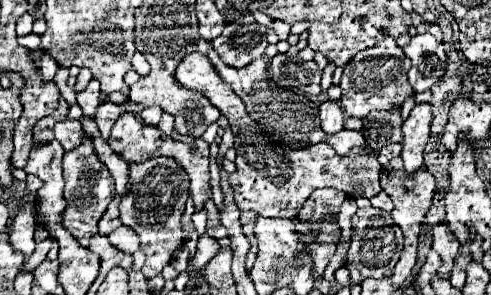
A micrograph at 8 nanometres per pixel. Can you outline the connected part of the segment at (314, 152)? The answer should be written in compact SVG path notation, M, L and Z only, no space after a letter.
M190 54L184 58L178 68L176 68L176 82L182 88L190 90L200 90L204 96L228 118L230 128L234 132L234 150L238 152L236 156L236 172L228 176L228 184L234 192L234 202L240 210L240 223L252 248L246 256L246 268L254 264L257 253L257 240L253 233L256 216L276 216L276 218L292 218L298 216L304 200L312 194L314 188L324 188L332 186L338 190L344 190L348 196L354 198L372 198L380 192L378 184L378 174L380 174L380 164L376 160L374 152L364 152L364 150L352 150L348 156L338 156L330 144L322 142L316 146L300 148L300 150L290 150L282 148L268 134L260 130L260 126L248 116L244 102L234 94L228 84L216 74L212 68L210 60L202 54Z

